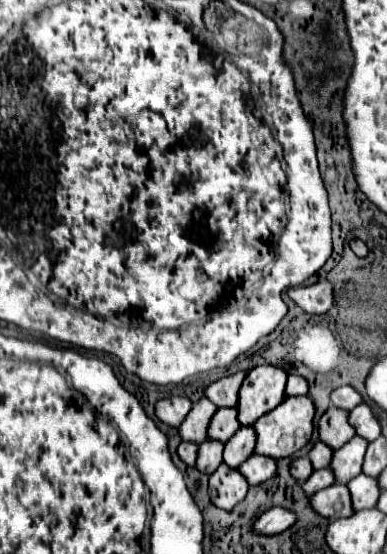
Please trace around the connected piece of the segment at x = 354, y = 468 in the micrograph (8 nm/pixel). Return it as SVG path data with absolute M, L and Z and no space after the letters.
M354 436L350 442L346 442L340 450L332 454L330 470L334 474L336 484L348 484L354 476L362 472L362 460L366 452L368 442L360 436Z

